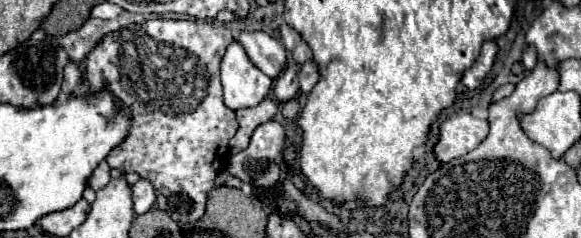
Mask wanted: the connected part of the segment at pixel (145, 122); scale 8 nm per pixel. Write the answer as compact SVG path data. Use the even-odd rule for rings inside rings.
M147 20L143 24L131 24L127 28L121 28L121 32L117 34L109 34L105 38L101 38L101 42L87 54L85 58L85 84L87 84L87 94L95 94L95 92L101 92L101 90L109 90L121 104L125 104L131 112L131 126L129 126L129 134L127 138L115 146L109 156L105 158L107 164L111 168L117 168L121 170L123 174L127 172L137 172L141 178L149 180L155 190L159 190L163 196L173 196L173 194L183 194L183 196L189 196L193 200L191 204L191 210L187 214L187 218L191 222L197 222L203 214L205 214L205 202L207 202L207 192L215 186L215 176L219 170L223 170L227 166L227 160L229 160L229 140L235 136L239 124L235 120L235 112L229 110L225 104L223 104L223 90L221 90L221 80L219 80L219 64L221 64L221 58L227 50L227 46L233 42L233 34L229 28L225 26L213 26L209 22L199 22L199 20Z

